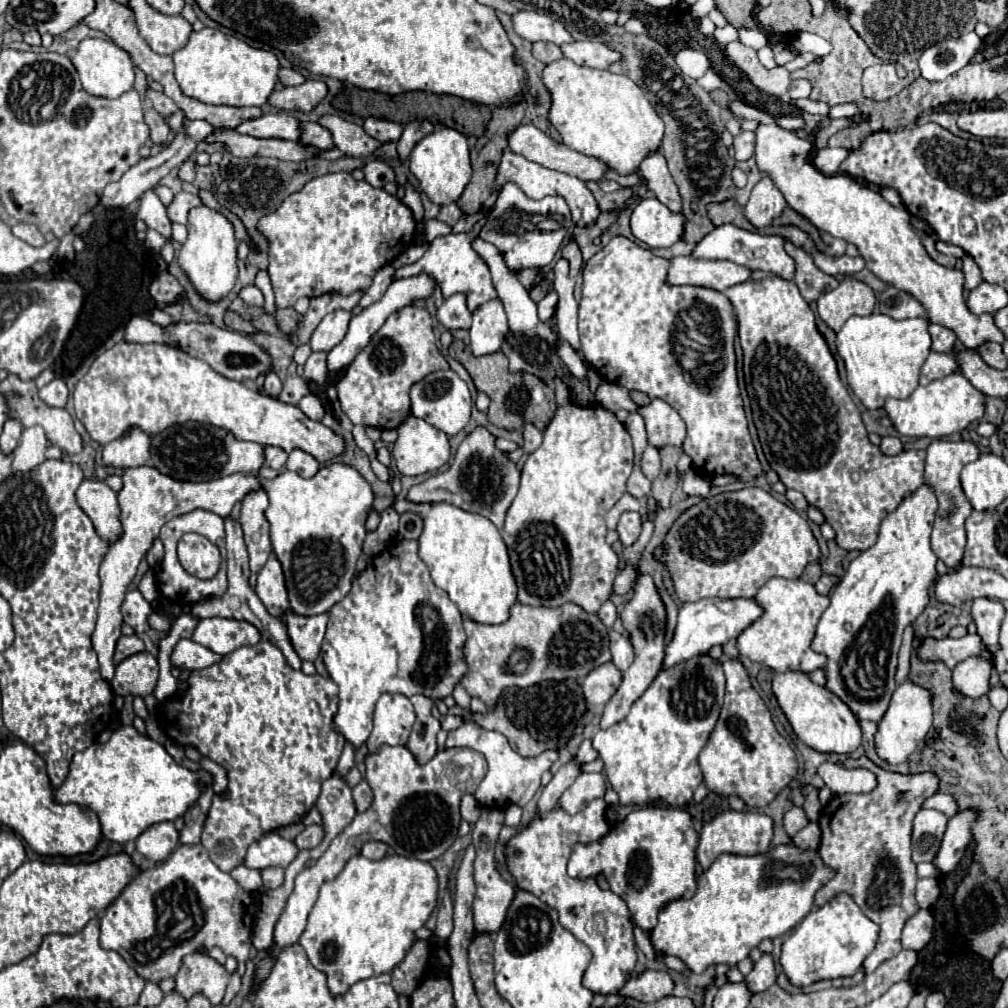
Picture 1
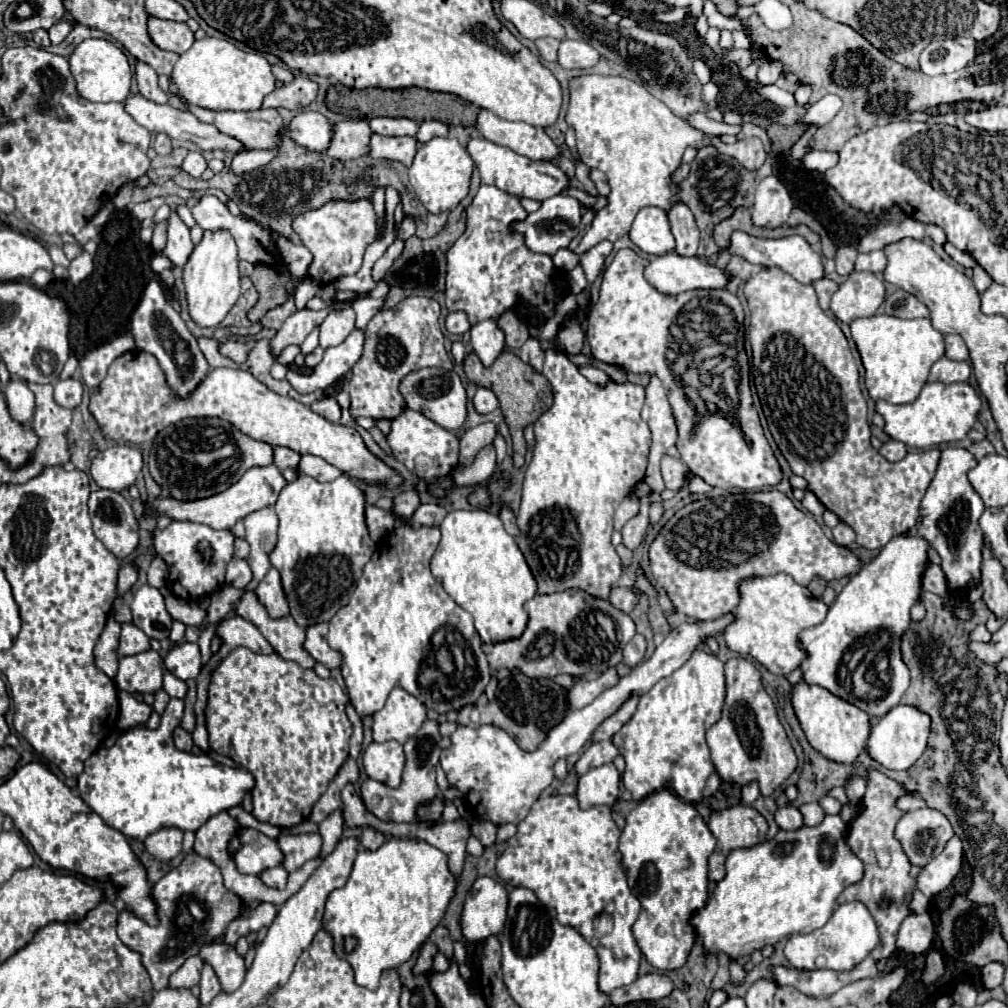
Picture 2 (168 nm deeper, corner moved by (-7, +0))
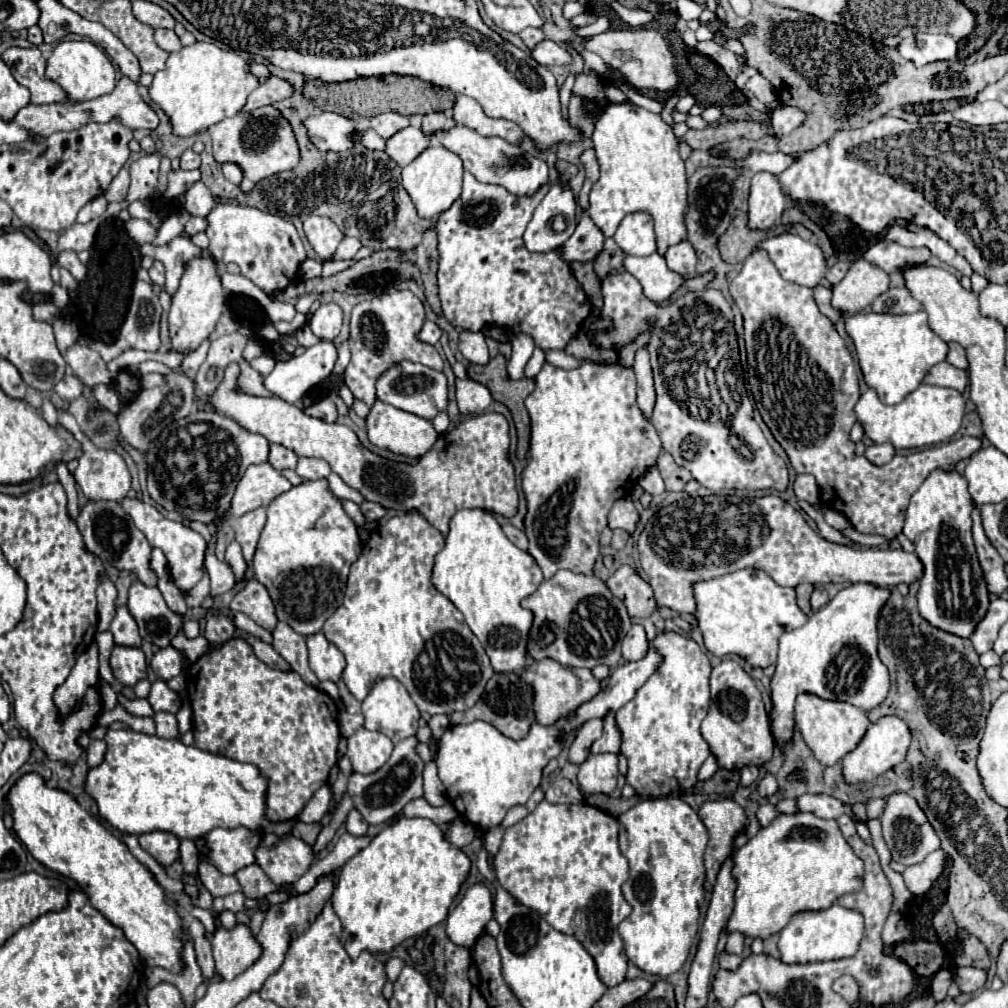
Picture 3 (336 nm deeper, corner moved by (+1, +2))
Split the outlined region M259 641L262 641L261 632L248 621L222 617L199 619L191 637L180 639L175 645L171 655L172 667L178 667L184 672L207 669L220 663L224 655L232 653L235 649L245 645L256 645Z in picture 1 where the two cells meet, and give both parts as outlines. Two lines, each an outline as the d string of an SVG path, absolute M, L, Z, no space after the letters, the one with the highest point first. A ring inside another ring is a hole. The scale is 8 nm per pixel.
M222 617L199 619L190 638L223 656L239 647L256 645L262 641L261 632L255 625L248 621Z
M191 638L180 639L171 655L172 667L178 667L184 672L207 669L220 663L223 655L214 653L211 649L195 643Z

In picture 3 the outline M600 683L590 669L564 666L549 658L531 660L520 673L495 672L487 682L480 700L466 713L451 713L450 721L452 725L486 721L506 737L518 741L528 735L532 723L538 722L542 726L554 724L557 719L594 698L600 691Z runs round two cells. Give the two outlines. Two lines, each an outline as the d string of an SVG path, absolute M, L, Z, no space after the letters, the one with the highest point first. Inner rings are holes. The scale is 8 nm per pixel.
M549 658L528 661L520 672L520 678L533 689L535 722L542 726L554 724L570 711L577 710L582 703L594 698L601 688L601 681L595 679L590 669L564 666Z
M495 672L495 675L487 682L480 700L471 709L467 709L466 713L451 713L450 721L452 725L468 724L476 720L486 721L494 725L506 737L518 741L528 735L532 723L535 722L533 701L533 689L520 678L519 672Z

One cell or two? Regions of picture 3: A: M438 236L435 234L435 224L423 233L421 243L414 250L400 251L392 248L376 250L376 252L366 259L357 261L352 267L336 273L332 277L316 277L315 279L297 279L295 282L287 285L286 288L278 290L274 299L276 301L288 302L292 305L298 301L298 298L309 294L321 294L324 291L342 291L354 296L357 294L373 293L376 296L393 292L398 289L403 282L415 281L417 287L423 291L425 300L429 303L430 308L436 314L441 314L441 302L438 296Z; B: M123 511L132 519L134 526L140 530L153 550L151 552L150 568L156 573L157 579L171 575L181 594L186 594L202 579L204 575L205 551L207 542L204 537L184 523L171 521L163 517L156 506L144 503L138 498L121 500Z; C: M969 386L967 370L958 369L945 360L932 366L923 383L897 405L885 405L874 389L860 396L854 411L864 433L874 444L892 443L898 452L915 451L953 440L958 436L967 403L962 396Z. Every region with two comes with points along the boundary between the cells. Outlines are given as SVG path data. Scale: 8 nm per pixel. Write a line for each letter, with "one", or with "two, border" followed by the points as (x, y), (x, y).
A: one
B: two, border (153, 548), (157, 547), (165, 556), (169, 574)
C: two, border (923, 382), (951, 387), (962, 393)

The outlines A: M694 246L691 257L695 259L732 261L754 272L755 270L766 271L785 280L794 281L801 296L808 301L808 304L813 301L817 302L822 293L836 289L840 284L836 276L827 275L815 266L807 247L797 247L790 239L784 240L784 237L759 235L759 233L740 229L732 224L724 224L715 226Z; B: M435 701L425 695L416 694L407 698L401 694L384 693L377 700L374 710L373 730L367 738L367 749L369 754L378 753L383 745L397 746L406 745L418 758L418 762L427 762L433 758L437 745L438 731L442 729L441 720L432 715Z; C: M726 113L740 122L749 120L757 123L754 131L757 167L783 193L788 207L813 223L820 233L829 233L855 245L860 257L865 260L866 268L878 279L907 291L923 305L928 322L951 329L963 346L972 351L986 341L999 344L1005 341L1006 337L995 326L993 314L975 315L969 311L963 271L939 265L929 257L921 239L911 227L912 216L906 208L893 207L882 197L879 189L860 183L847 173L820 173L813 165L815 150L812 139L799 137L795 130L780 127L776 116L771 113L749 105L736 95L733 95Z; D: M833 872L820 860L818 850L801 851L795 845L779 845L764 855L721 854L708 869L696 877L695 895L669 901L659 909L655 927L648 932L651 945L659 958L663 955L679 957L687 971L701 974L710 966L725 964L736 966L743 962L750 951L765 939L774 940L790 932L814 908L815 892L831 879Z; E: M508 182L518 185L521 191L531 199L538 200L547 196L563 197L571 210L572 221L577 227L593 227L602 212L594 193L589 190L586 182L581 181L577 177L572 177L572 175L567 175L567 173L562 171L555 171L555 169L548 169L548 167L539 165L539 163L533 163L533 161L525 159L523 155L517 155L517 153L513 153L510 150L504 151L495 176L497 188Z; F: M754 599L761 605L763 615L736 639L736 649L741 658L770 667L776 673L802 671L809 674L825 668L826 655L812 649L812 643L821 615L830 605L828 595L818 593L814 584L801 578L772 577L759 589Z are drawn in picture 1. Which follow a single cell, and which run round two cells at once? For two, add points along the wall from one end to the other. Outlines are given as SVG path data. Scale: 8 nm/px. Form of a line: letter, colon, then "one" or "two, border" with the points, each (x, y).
A: two, border (784, 240), (784, 250), (791, 257), (794, 265), (792, 280)
B: two, border (410, 698), (415, 719), (406, 744)
C: one
D: one
E: one
F: one

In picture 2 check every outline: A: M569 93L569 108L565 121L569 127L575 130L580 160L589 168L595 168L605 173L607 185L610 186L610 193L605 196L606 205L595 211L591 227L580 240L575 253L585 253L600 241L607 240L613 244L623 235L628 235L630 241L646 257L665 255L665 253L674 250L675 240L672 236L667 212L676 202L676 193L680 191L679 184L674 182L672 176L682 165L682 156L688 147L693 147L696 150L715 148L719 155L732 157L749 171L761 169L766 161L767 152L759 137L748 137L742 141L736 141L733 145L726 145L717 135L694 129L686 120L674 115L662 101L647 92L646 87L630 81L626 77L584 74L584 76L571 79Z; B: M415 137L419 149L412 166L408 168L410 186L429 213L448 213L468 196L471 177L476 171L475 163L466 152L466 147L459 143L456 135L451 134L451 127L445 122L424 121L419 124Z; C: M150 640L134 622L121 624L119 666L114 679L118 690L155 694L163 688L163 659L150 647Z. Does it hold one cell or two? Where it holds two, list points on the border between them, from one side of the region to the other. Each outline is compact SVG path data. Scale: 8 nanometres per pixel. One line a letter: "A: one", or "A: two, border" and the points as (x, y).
A: two, border (667, 211), (655, 205), (643, 206), (635, 214), (627, 234)
B: two, border (450, 134), (436, 136), (419, 146)
C: two, border (151, 648), (135, 654), (119, 657)

